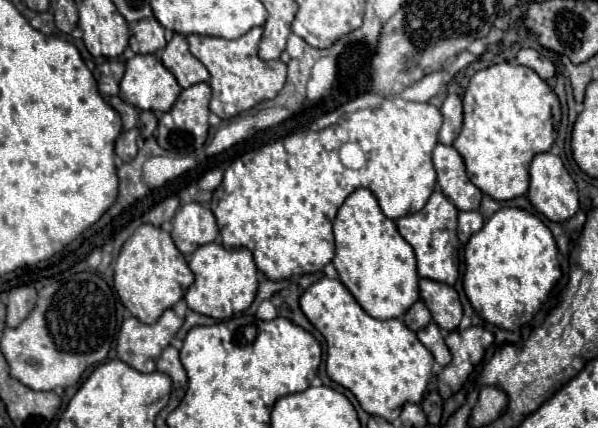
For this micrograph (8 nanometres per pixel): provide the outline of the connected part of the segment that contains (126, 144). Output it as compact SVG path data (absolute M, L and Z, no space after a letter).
M134 128L129 131L123 131L115 143L115 153L123 161L131 161L138 152L137 140L139 138L138 129Z

